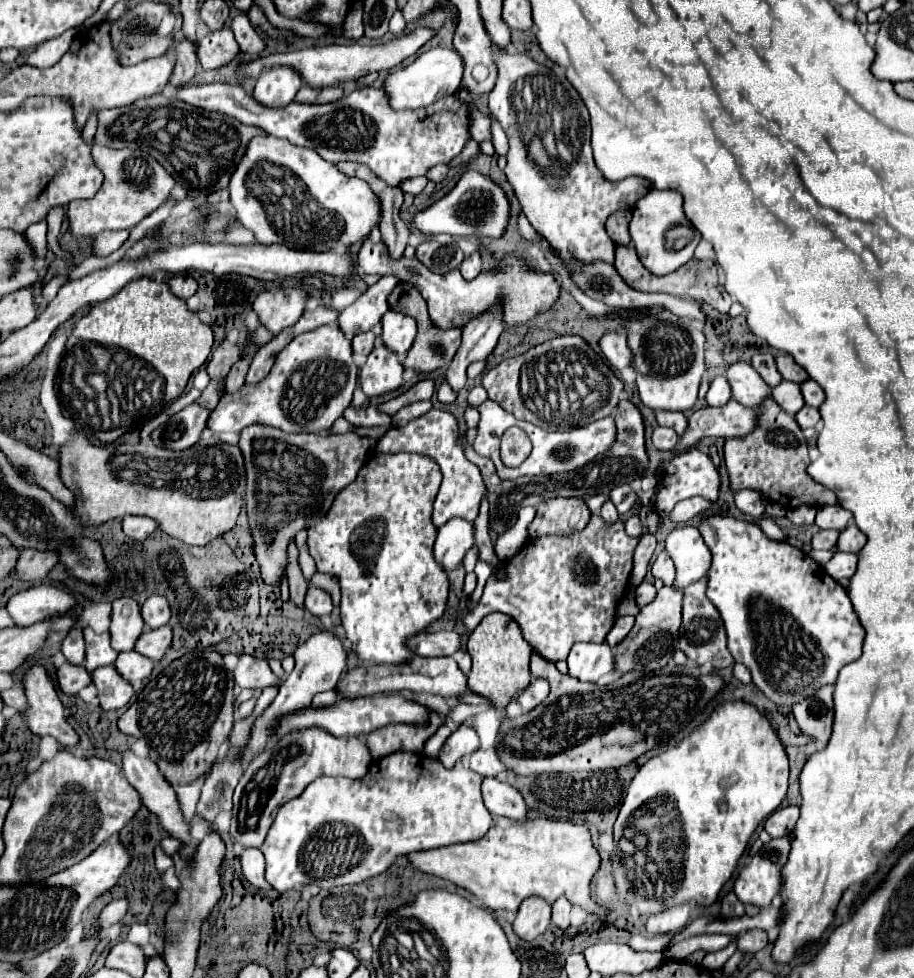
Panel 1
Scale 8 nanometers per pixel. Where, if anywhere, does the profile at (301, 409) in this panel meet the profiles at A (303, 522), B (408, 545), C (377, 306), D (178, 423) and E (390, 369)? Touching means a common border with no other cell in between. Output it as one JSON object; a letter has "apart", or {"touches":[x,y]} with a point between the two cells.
{"A":{"touches":[283,430]},"B":"apart","C":{"touches":[343,332]},"D":{"touches":[208,418]},"E":{"touches":[357,375]}}

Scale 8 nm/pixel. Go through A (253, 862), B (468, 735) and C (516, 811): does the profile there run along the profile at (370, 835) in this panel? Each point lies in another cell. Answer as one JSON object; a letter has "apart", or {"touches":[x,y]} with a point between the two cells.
{"A":{"touches":[264,870]},"B":{"touches":[446,765]},"C":{"touches":[484,803]}}

